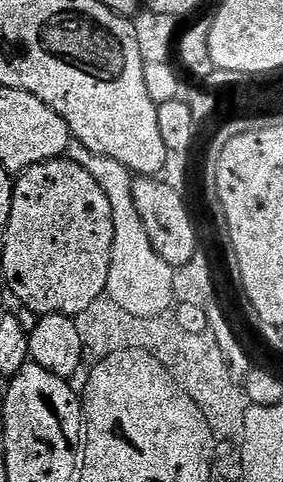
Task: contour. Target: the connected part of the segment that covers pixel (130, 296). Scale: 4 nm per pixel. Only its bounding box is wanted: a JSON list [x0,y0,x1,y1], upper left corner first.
[67,139,177,317]

